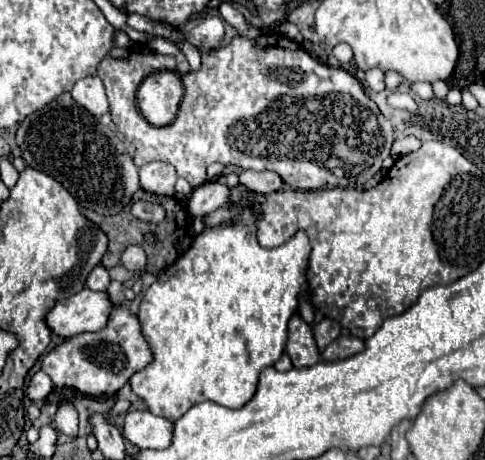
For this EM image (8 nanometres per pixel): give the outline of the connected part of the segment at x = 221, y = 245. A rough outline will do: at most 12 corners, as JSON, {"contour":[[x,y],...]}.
{"contour":[[254,212],[146,290],[128,384],[178,420],[244,406],[308,292],[308,236]]}

